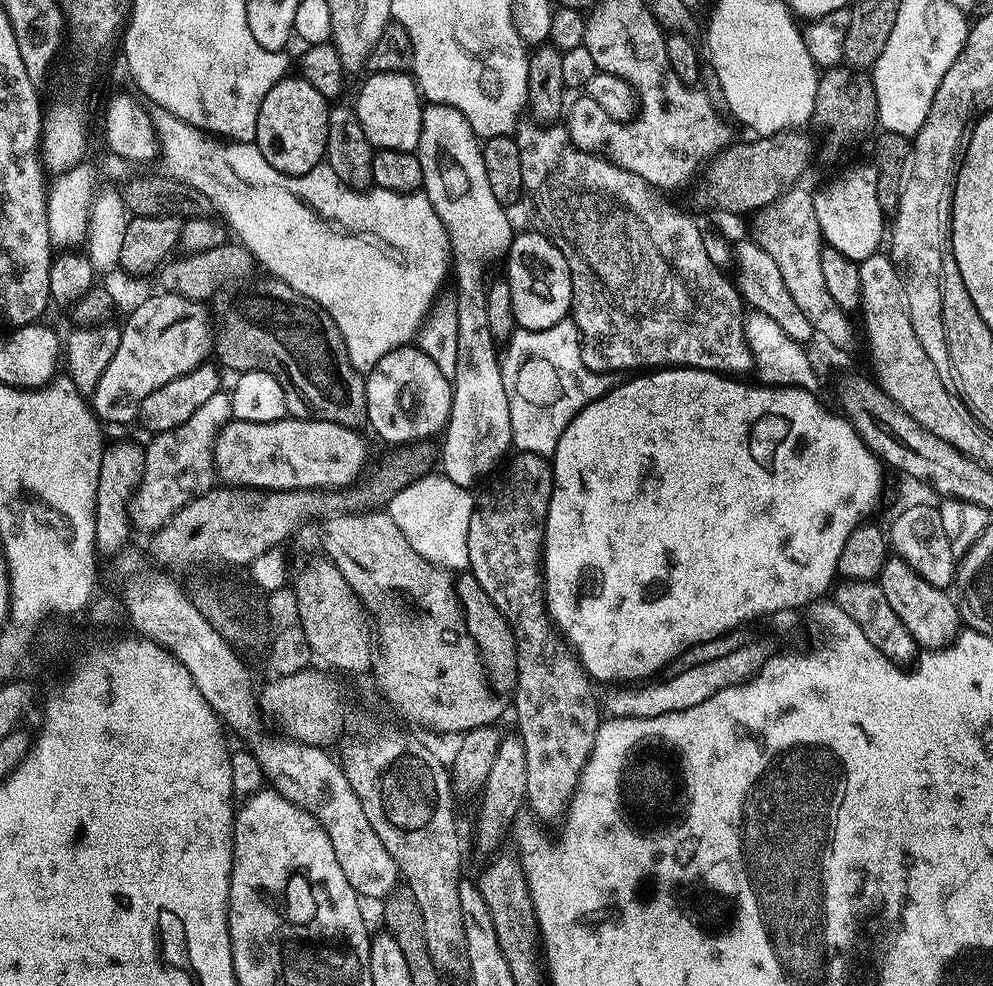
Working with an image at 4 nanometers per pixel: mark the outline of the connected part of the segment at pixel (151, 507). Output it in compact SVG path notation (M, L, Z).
M221 390L207 399L206 403L189 420L178 425L175 431L162 432L151 437L152 445L147 446L145 472L140 486L131 503L131 525L138 533L153 534L167 524L182 506L194 498L211 492L217 483L216 440L227 427L232 415L232 397Z

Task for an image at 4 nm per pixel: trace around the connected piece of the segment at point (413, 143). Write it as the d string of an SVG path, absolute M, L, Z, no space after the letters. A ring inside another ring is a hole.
M374 72L360 88L354 111L373 149L415 152L422 138L425 105L416 81L408 72Z

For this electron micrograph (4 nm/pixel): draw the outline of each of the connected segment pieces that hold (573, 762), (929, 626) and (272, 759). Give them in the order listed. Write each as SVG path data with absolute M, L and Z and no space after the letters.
M521 452L513 455L495 473L495 476L496 481L477 498L476 509L471 509L470 512L468 568L472 576L477 579L478 585L489 596L490 602L504 616L515 637L514 701L516 700L516 724L520 727L517 728L518 735L526 746L527 807L529 809L532 807L533 814L540 820L556 820L569 811L573 802L576 788L580 784L580 776L584 773L584 767L594 750L596 732L602 723L602 712L598 707L598 696L592 693L593 681L554 631L554 626L548 619L548 610L544 606L543 526L552 493L552 465L543 456Z
M889 555L882 566L878 582L882 586L882 594L886 594L886 602L890 602L894 614L902 618L906 630L910 630L921 649L944 648L955 639L956 633L961 631L962 621L957 601L953 597L951 600L945 589L930 586L930 582L919 576L899 555Z
M280 738L277 743L264 740L255 745L254 751L271 787L306 808L328 831L334 854L338 857L338 866L342 866L342 874L346 874L346 882L350 882L357 896L365 901L380 902L397 891L400 868L394 858L390 858L386 846L382 846L382 838L374 834L374 826L370 826L366 813L362 811L358 794L354 794L350 782L346 782L346 774L340 769L339 759L333 753L331 756L324 748L287 738Z

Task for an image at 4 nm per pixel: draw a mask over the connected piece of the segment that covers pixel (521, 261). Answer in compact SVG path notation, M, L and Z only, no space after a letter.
M539 230L513 235L506 257L512 313L525 332L546 330L562 322L572 311L572 279L566 258Z

